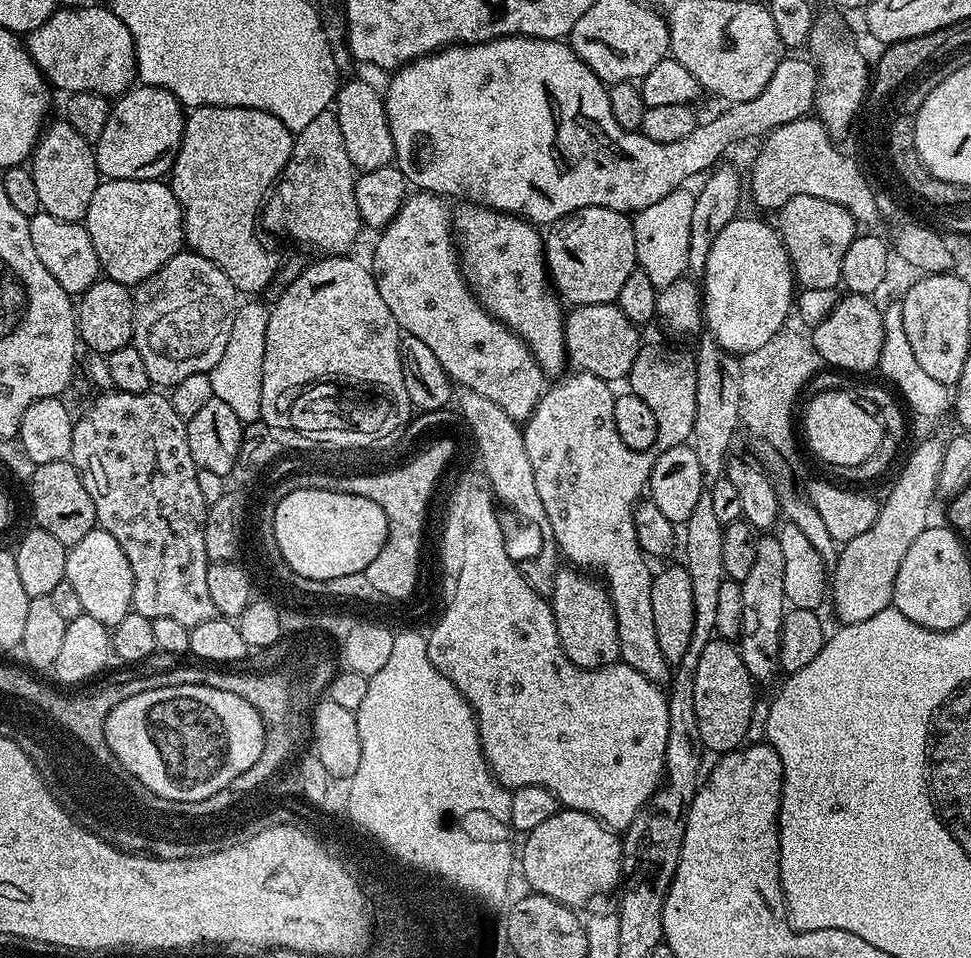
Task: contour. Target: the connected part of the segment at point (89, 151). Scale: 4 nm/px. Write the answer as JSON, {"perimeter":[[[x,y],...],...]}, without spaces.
{"perimeter":[[[63,118],[54,120],[40,133],[40,140],[30,157],[30,171],[34,178],[34,186],[38,190],[41,209],[54,218],[62,218],[62,222],[79,224],[90,210],[90,198],[94,198],[94,190],[102,182],[102,177],[96,168],[93,145],[86,138],[82,138],[82,134],[78,134],[78,130],[74,130],[74,126],[70,126],[67,120]]]}

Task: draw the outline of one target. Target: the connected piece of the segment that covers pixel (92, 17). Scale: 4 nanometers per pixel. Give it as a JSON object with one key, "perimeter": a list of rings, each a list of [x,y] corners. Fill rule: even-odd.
{"perimeter":[[[92,4],[89,8],[64,8],[64,6],[57,7],[56,13],[51,16],[46,22],[42,22],[42,26],[38,26],[38,30],[27,33],[26,47],[30,58],[38,66],[38,70],[44,75],[45,80],[53,89],[61,88],[64,94],[71,94],[74,92],[93,92],[94,94],[102,94],[109,98],[119,98],[137,83],[138,77],[136,75],[136,51],[134,50],[134,38],[130,38],[130,30],[126,30],[126,22],[122,22],[122,18],[118,18],[118,14],[112,11],[111,7],[104,6],[99,8],[98,5]]]}

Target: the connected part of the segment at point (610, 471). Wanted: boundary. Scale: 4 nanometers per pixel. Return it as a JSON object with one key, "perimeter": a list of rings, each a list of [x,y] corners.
{"perimeter":[[[579,370],[573,371],[573,376],[564,374],[555,382],[549,383],[545,387],[544,395],[540,397],[538,406],[530,414],[528,420],[523,421],[522,431],[526,446],[527,457],[530,458],[531,469],[534,472],[535,485],[538,488],[538,495],[542,498],[542,505],[546,508],[547,517],[554,528],[554,538],[559,548],[559,555],[563,557],[569,565],[575,566],[580,570],[592,570],[588,568],[597,568],[599,579],[603,581],[608,590],[608,597],[612,599],[614,606],[614,618],[618,624],[618,646],[620,647],[620,660],[629,664],[638,674],[646,674],[646,678],[657,682],[664,682],[669,679],[670,665],[666,657],[662,654],[661,647],[658,646],[658,636],[654,634],[654,610],[650,606],[650,590],[652,589],[653,569],[648,569],[649,561],[644,555],[638,542],[636,527],[632,521],[632,510],[634,505],[645,495],[648,479],[652,473],[652,467],[656,461],[657,455],[651,452],[639,452],[630,450],[626,442],[622,442],[622,437],[618,434],[618,426],[614,426],[614,402],[617,393],[612,392],[613,385],[609,381],[598,378],[589,372]]]}

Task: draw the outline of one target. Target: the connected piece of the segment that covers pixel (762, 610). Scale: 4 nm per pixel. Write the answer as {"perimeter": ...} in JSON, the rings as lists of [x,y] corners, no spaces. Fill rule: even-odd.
{"perimeter":[[[764,534],[757,539],[754,550],[754,566],[750,574],[740,581],[742,590],[742,630],[738,637],[738,647],[746,670],[750,670],[753,681],[772,680],[780,666],[780,631],[786,611],[782,581],[786,575],[786,562],[782,559],[782,546],[772,534]]]}

